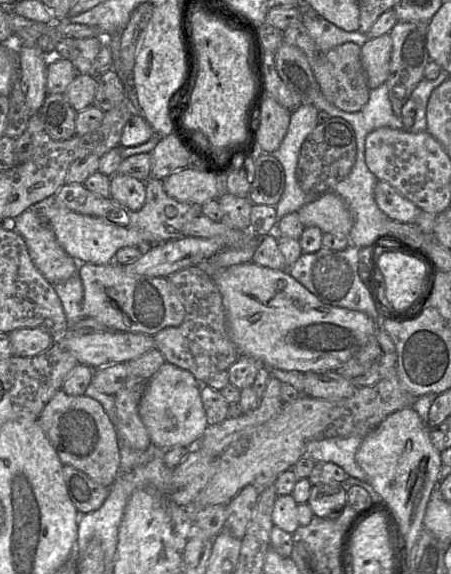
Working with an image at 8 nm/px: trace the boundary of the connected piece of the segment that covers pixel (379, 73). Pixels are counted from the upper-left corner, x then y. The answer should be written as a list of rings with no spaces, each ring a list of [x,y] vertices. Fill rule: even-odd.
[[[389,33],[368,39],[361,47],[361,61],[367,84],[373,90],[386,82],[392,56],[392,38]]]

